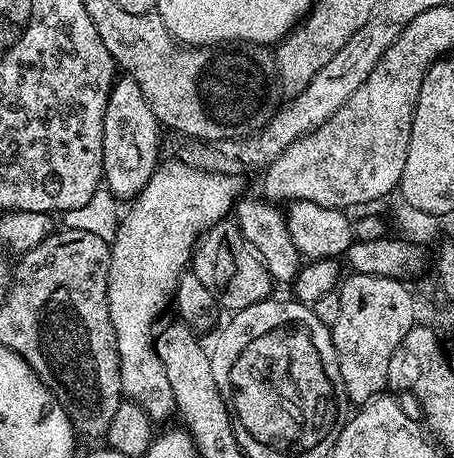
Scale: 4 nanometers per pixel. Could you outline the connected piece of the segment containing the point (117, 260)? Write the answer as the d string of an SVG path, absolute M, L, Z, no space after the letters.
M186 161L159 166L148 185L134 196L130 212L121 216L116 237L110 243L108 311L116 333L122 394L140 405L155 424L161 425L170 414L175 414L176 408L168 373L164 373L154 348L153 323L166 306L171 306L178 281L191 266L198 240L235 210L243 194L242 181L236 175L199 170Z

